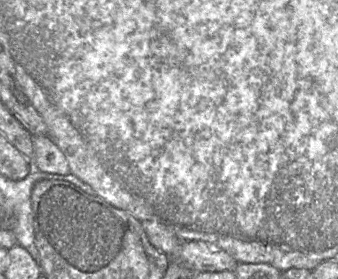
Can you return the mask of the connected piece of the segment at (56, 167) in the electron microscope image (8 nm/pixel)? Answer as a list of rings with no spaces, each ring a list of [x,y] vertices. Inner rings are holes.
[[[33,136],[33,147],[36,167],[33,171],[57,175],[68,175],[70,173],[65,155],[50,137]]]

